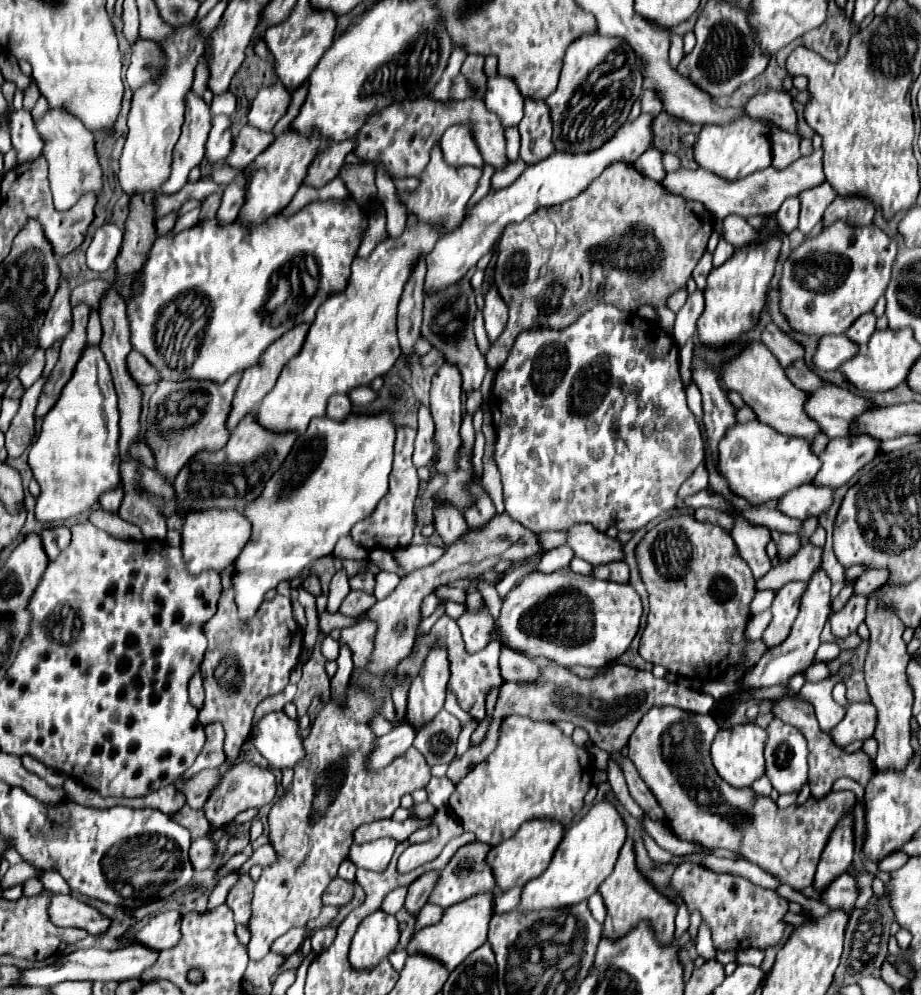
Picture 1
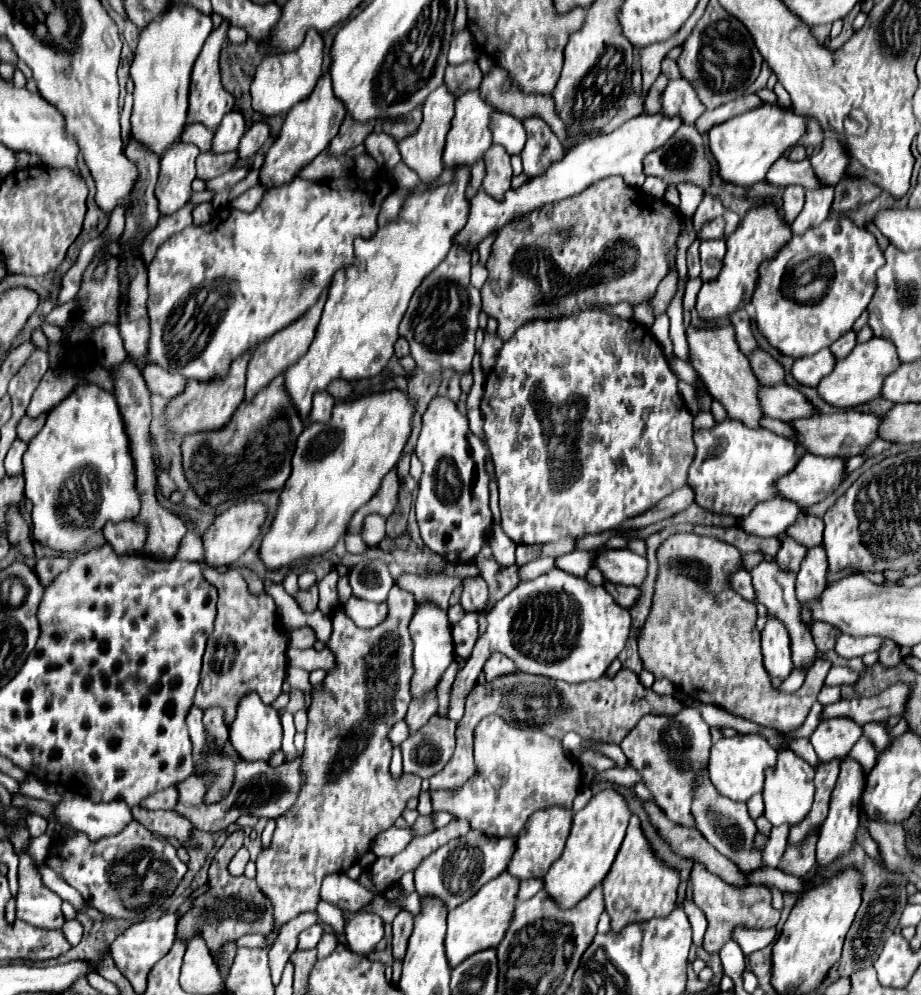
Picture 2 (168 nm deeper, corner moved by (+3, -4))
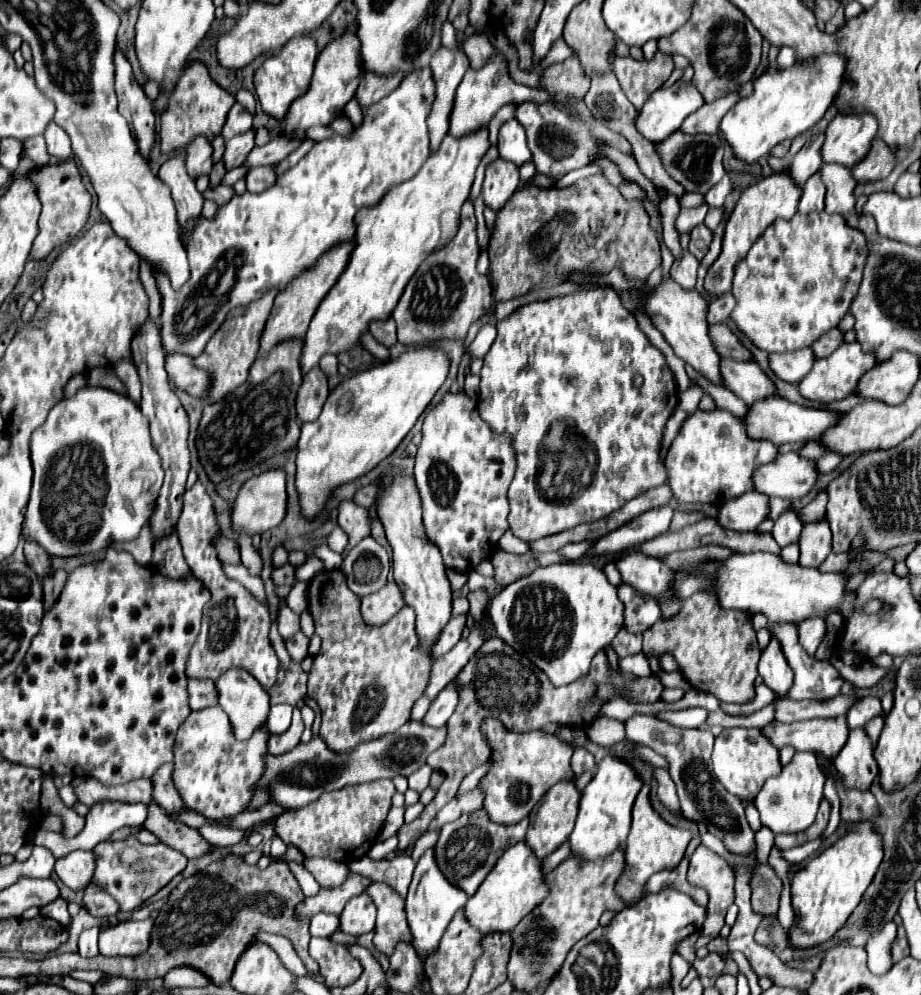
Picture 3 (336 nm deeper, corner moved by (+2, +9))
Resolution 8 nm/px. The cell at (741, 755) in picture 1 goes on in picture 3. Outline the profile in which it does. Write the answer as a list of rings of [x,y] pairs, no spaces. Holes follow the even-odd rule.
[[[723,729],[715,739],[713,771],[731,795],[739,795],[739,799],[755,799],[765,779],[781,773],[779,751],[761,735],[759,729]]]

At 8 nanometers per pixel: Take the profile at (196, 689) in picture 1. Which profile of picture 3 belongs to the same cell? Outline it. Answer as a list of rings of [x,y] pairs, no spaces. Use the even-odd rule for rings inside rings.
[[[207,707],[191,713],[173,745],[173,785],[177,787],[185,809],[203,815],[219,827],[229,827],[235,815],[241,815],[255,793],[255,785],[265,771],[267,741],[271,733],[267,725],[261,725],[251,739],[237,741],[233,727],[221,707]]]

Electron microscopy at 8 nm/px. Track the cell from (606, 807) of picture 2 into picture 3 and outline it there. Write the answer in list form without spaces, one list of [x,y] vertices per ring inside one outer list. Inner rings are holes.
[[[605,757],[597,765],[597,773],[591,783],[583,789],[579,817],[575,829],[569,837],[571,853],[581,859],[599,859],[601,855],[611,855],[621,843],[625,843],[631,827],[631,807],[641,791],[643,781],[637,771],[617,757]]]

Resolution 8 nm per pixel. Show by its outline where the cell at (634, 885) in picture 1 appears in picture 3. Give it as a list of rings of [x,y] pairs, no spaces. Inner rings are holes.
[[[643,785],[643,789],[639,791],[635,805],[633,805],[633,825],[625,843],[625,859],[627,859],[627,869],[623,879],[617,883],[617,893],[633,903],[639,901],[643,895],[643,885],[647,883],[647,879],[663,869],[673,869],[679,865],[681,857],[685,855],[685,849],[691,841],[691,833],[687,829],[681,827],[673,827],[667,821],[663,821],[659,817],[659,813],[653,809],[651,801],[649,801],[649,785]]]

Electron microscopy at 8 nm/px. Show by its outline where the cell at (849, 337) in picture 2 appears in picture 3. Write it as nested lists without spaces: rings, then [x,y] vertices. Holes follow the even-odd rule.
[[[833,329],[833,331],[827,331],[821,339],[817,339],[817,343],[813,343],[811,349],[813,349],[815,359],[821,359],[821,357],[831,355],[841,343],[843,343],[843,333],[839,329]]]

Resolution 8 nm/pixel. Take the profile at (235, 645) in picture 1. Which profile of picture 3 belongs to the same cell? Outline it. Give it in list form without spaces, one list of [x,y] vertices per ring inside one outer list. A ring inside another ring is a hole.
[[[197,481],[191,489],[185,491],[183,513],[177,523],[177,535],[183,547],[185,561],[193,571],[193,577],[201,579],[203,587],[207,587],[211,593],[211,599],[203,611],[201,633],[197,637],[197,643],[189,651],[187,675],[195,679],[215,681],[225,669],[229,669],[231,665],[237,665],[237,667],[247,669],[263,685],[263,689],[273,687],[277,681],[279,659],[269,639],[271,619],[269,619],[267,607],[259,603],[243,585],[225,577],[221,561],[217,559],[217,553],[215,553],[215,539],[219,537],[219,523],[215,517],[213,501],[207,495],[201,481]]]

